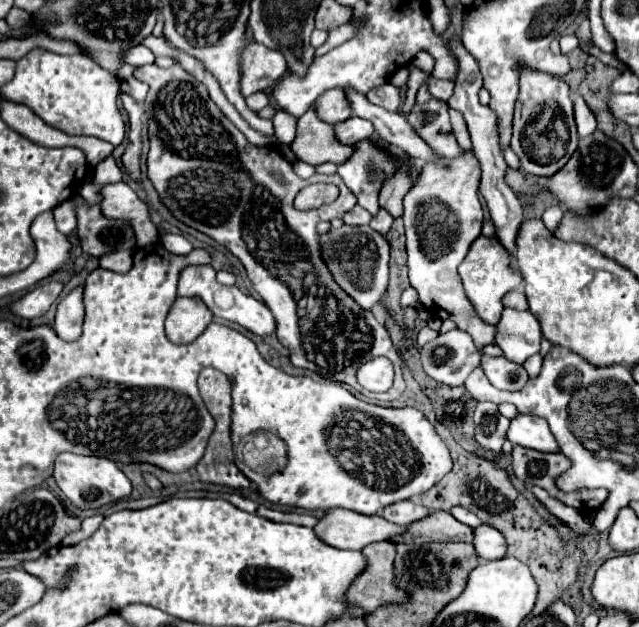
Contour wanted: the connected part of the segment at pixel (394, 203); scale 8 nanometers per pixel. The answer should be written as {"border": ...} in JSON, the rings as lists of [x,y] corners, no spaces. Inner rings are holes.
{"border":[[[405,169],[397,171],[391,179],[385,181],[379,197],[379,205],[389,211],[395,219],[403,217],[403,197],[411,189],[411,179],[407,177]]]}

